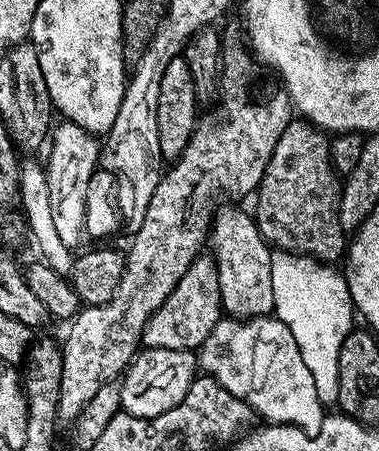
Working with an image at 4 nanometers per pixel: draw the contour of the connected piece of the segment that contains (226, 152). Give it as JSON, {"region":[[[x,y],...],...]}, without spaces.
{"region":[[[235,28],[229,29],[227,33],[224,31],[221,36],[221,75],[217,93],[219,109],[207,117],[204,115],[196,123],[195,132],[185,146],[183,155],[162,173],[153,191],[152,201],[149,202],[145,220],[134,231],[129,250],[126,249],[121,282],[115,287],[109,302],[82,307],[68,325],[69,332],[61,344],[63,358],[58,406],[62,419],[74,421],[105,382],[116,379],[130,367],[138,353],[148,318],[168,300],[177,282],[202,253],[201,246],[206,232],[208,235],[212,227],[220,203],[219,196],[250,197],[262,182],[269,158],[273,150],[277,150],[277,138],[285,134],[285,126],[293,119],[293,105],[286,91],[280,90],[274,79],[266,80],[259,68],[262,68],[260,61],[249,51],[240,29],[239,32]]]}

